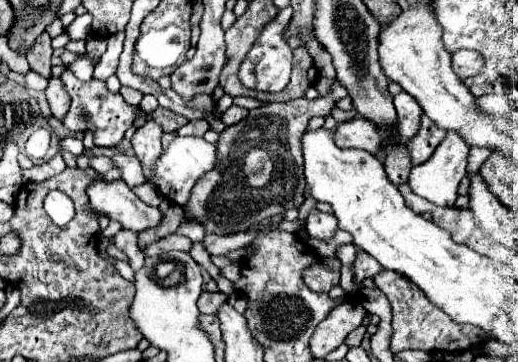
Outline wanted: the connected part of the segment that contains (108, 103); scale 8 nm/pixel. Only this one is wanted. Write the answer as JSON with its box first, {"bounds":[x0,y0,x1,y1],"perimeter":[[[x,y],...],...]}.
{"bounds":[60,69,140,147],"perimeter":[[[66,69],[60,79],[72,97],[72,107],[62,123],[74,133],[84,133],[86,127],[94,127],[94,143],[98,147],[118,147],[118,143],[124,139],[124,133],[132,127],[140,107],[124,103],[122,95],[112,95],[98,79],[92,79],[88,83],[80,81],[70,69]]]}

